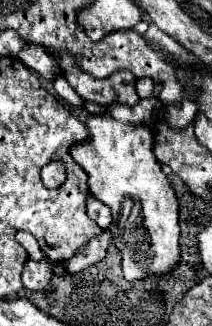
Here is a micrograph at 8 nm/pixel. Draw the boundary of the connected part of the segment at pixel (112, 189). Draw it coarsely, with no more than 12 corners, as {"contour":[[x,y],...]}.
{"contour":[[160,99],[108,105],[72,147],[112,211],[128,281],[180,265],[180,205],[152,153]]}

